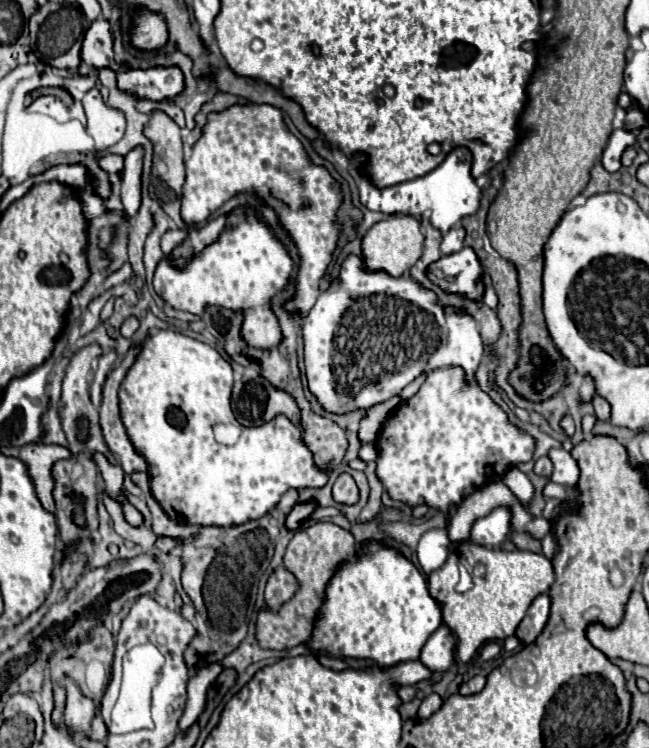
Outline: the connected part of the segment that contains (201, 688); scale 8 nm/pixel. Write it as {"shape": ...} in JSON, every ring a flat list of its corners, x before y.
{"shape":[[210,664,210,666,204,666,204,668,198,668,190,680,188,680,188,702,186,702,186,710,180,718,180,732,184,732,188,726,192,726,198,716,202,714,204,710,204,704,206,704,206,690,208,686,212,684,212,680,222,672,222,666,220,664]]}

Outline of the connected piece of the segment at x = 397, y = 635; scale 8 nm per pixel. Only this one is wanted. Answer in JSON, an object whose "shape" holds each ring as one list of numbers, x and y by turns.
{"shape":[[370,542,362,546,362,554,356,562,348,562,346,566,338,568,332,576,324,604,320,608,312,640,308,642,312,650,324,650,334,656,348,656,348,658,370,658,378,666,394,666,406,660,418,660,422,646,430,638,434,630,442,624,440,604,432,600,424,576,416,570,416,566,398,554,392,548,386,548,378,542]]}

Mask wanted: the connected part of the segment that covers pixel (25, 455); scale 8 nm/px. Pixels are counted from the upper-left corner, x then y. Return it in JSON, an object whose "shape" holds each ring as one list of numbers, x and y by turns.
{"shape":[[26,444,20,448,20,460,28,466,28,474,34,482,36,496,40,504,54,512,54,500,52,500,52,464,62,458,70,458,72,452,66,446,54,446,54,444]]}

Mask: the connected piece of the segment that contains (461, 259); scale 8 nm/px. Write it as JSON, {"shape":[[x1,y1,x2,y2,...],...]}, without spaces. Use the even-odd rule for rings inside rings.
{"shape":[[464,246,460,252,454,252,450,256,442,256,438,262,434,262,428,268,430,280,436,282,442,290,464,294,472,300,480,300,484,292,480,274,482,274,482,266,478,262,478,256,468,246]]}

